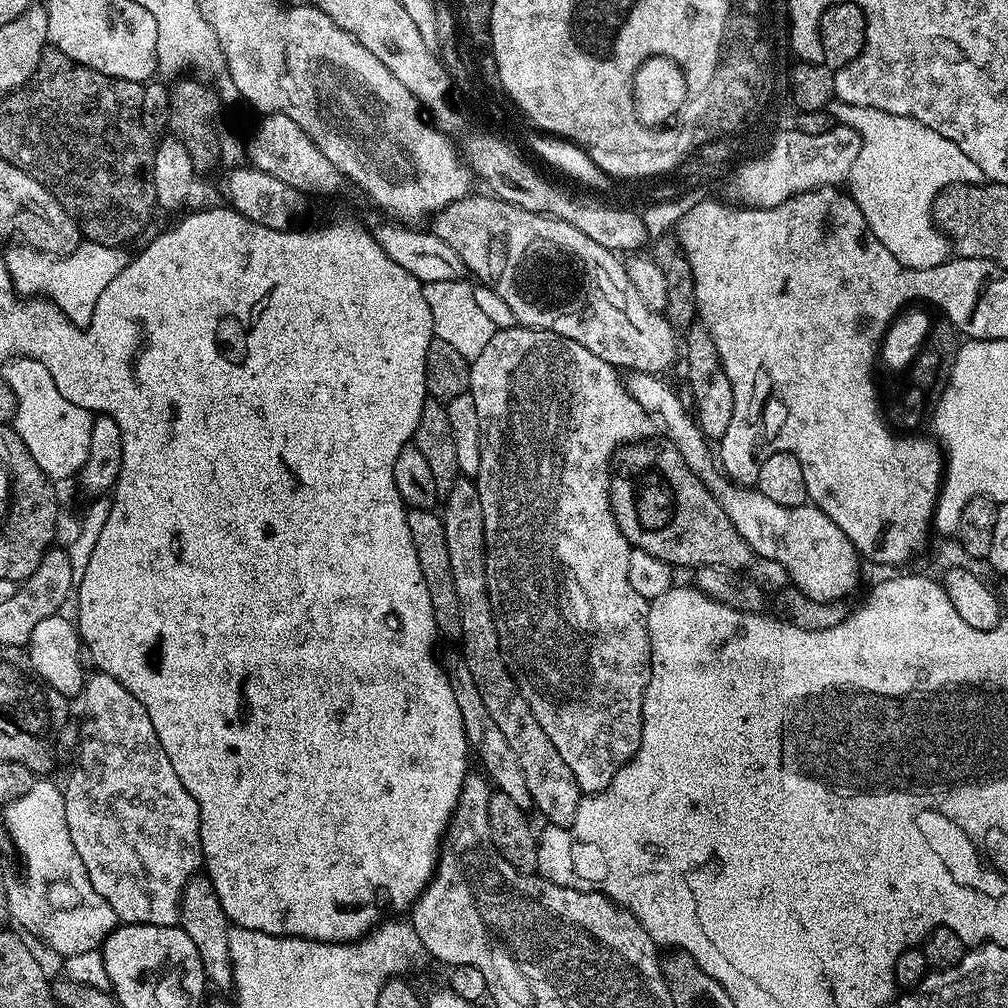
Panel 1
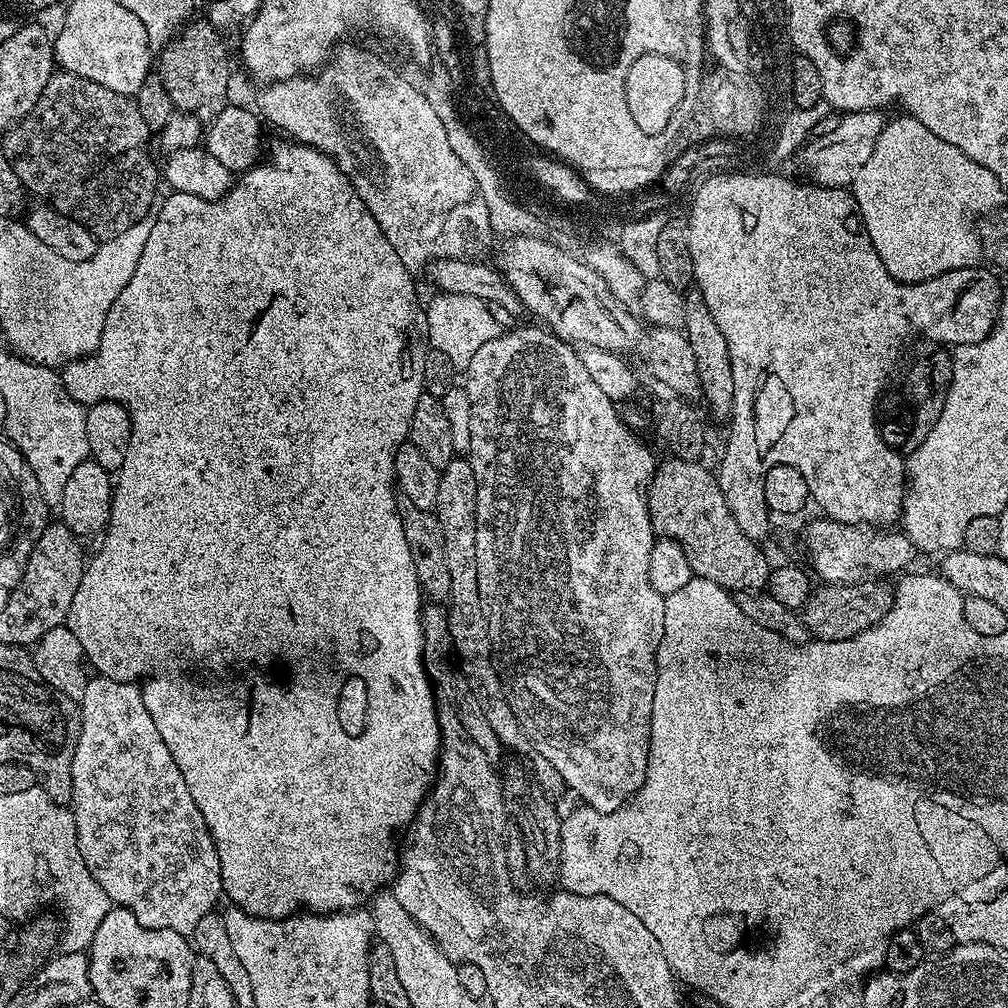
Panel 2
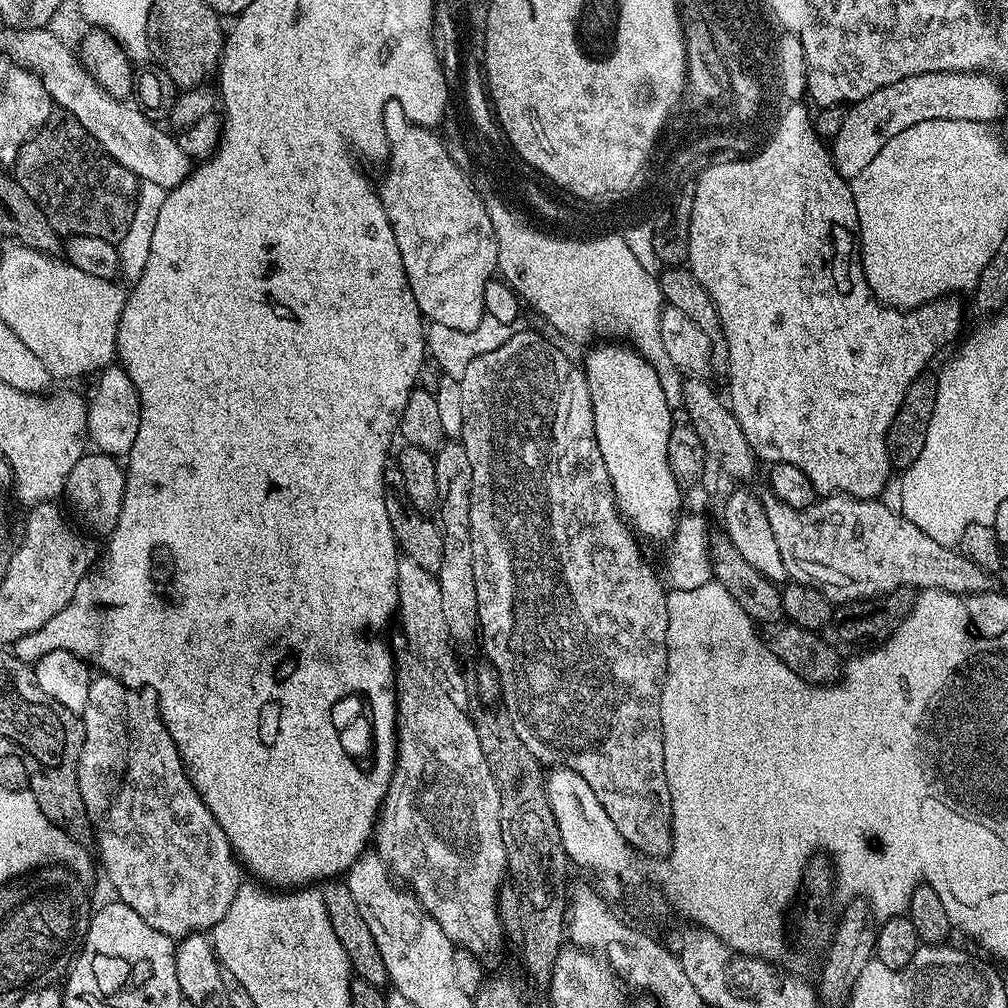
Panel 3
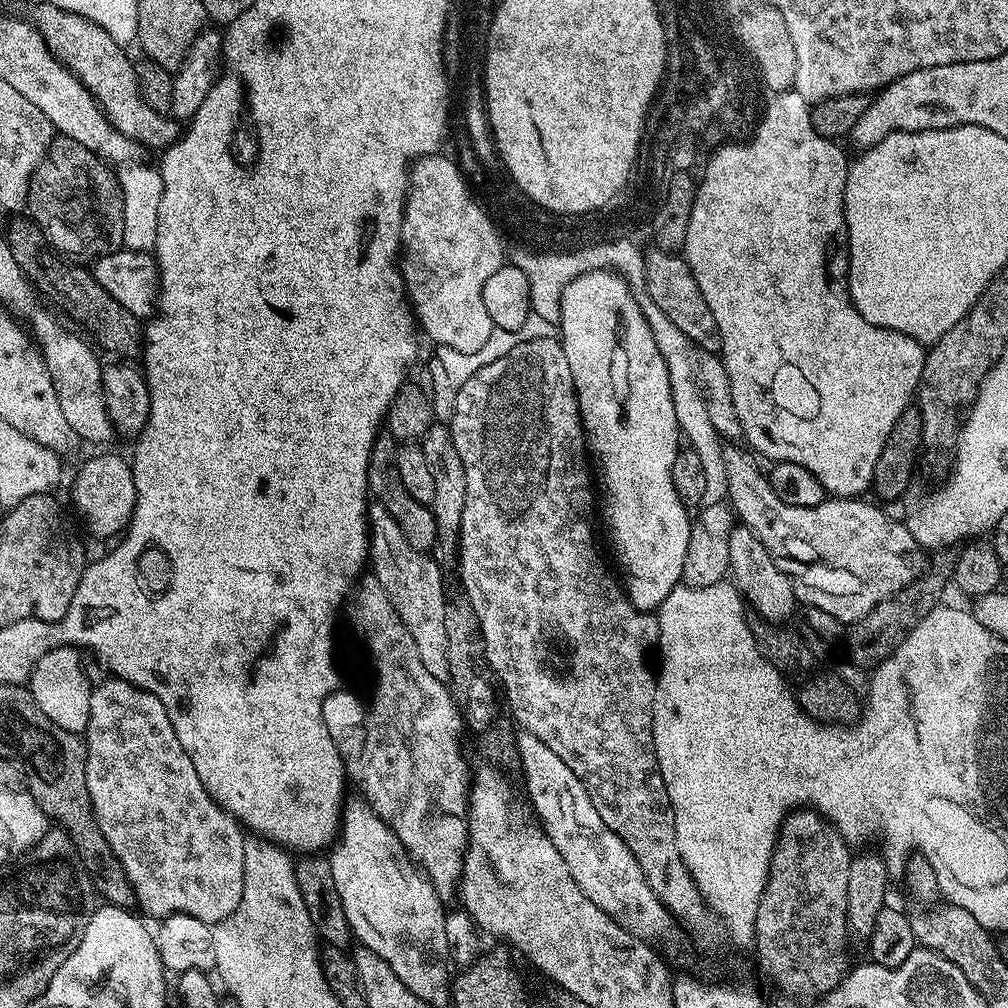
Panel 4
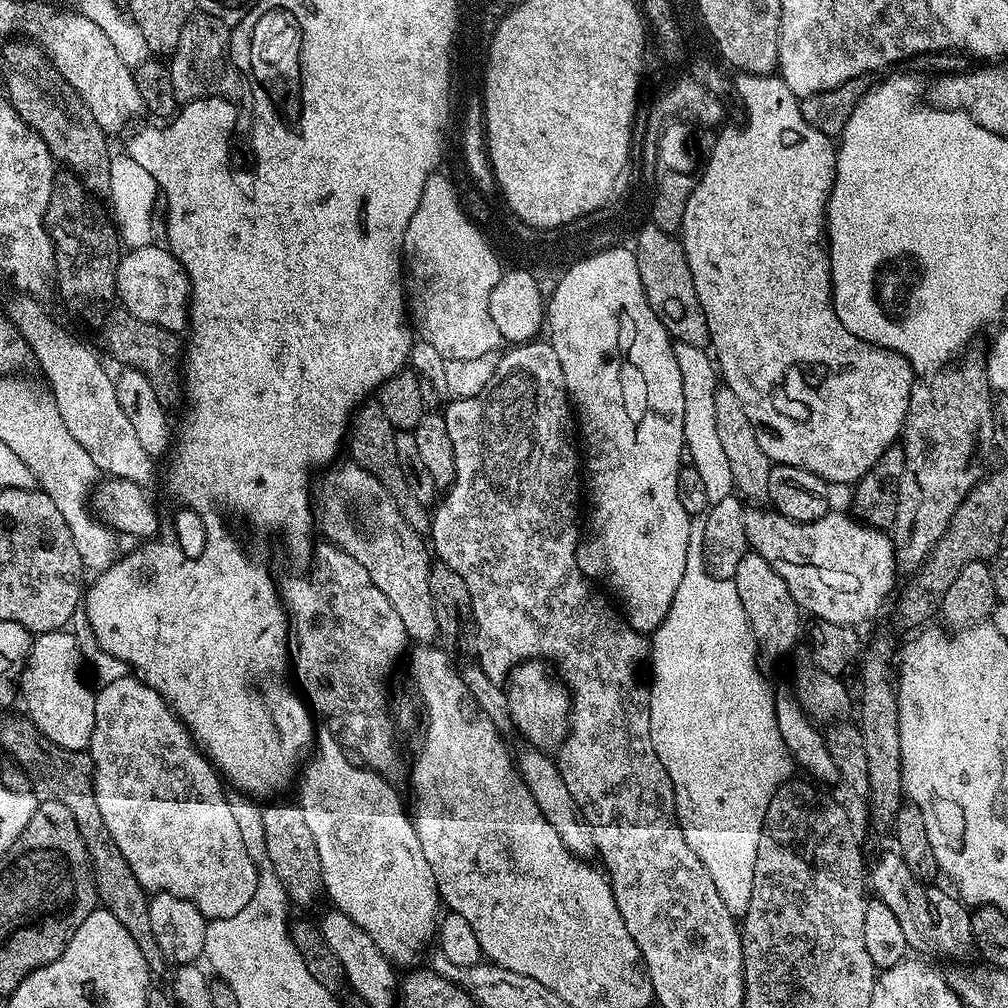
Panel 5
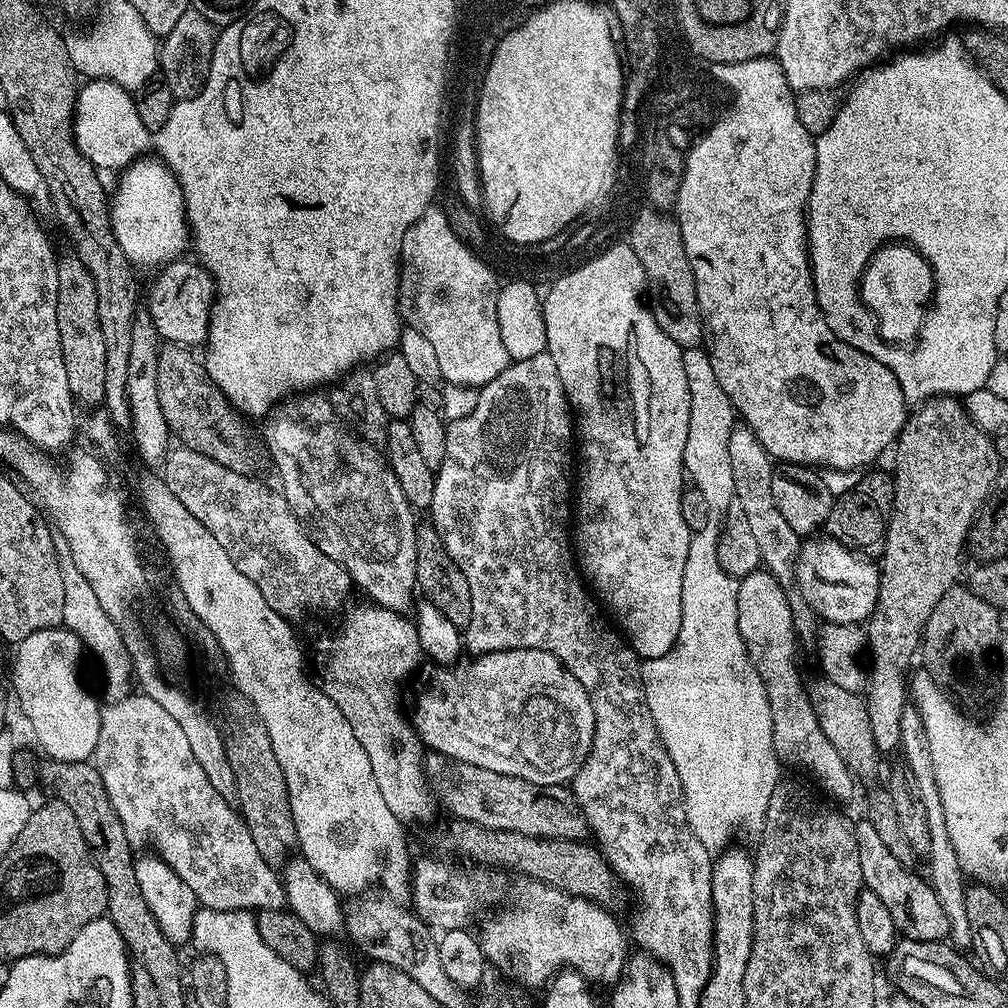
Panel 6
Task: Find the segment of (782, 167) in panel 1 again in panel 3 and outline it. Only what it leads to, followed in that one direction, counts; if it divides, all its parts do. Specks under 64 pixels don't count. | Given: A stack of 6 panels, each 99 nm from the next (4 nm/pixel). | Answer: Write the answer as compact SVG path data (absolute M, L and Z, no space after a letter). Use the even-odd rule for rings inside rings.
M927 72L902 78L890 86L882 86L882 90L874 90L874 94L855 101L849 107L852 109L848 108L843 113L841 129L830 148L836 171L845 178L862 174L894 134L902 134L902 130L910 130L910 126L918 126L918 122L993 122L1004 112L1004 92L1000 87L1001 81L987 72Z

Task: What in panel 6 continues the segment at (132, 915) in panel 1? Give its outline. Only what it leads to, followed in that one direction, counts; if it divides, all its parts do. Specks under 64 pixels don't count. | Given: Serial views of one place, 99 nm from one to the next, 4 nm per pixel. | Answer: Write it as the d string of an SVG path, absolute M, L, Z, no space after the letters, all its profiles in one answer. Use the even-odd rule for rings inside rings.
M131 694L120 702L105 703L101 707L94 763L106 786L110 806L114 806L128 839L133 842L149 840L156 847L153 848L155 855L163 858L174 874L194 890L199 907L219 912L285 907L284 885L277 869L258 854L258 846L254 846L254 838L240 812L210 786L210 778L206 778L202 766L198 766L198 758L190 751L182 726L178 726L154 698Z

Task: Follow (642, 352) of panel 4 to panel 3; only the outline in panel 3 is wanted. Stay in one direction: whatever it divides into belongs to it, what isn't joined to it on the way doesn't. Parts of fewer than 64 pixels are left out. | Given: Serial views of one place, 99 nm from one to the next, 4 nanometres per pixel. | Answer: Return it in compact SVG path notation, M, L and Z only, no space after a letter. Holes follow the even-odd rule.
M624 342L616 343L620 344L600 344L582 360L582 371L588 380L594 410L594 432L598 450L610 474L610 482L616 495L616 506L633 533L645 541L648 539L667 542L671 540L677 519L682 512L680 509L682 488L670 474L670 462L666 458L666 446L670 442L670 430L674 423L672 417L674 410L666 402L666 394L662 394L662 382L658 382L654 366L645 362L635 347Z

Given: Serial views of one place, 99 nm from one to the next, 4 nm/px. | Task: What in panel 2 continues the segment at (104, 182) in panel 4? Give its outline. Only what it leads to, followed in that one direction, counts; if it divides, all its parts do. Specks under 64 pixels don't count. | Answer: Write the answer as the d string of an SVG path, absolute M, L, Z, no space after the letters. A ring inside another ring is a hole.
M63 70L53 71L34 110L7 129L3 136L2 151L25 189L51 204L63 216L86 226L97 241L110 240L121 234L157 203L156 183L161 183L162 172L148 153L150 133L146 122L142 122L142 110L138 110L133 97L106 90L106 86L90 82L90 78Z

